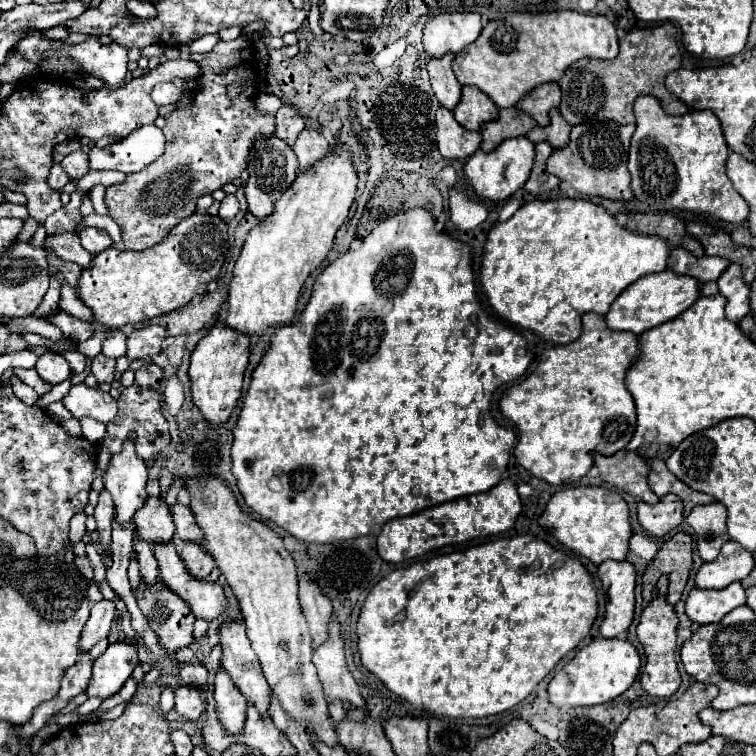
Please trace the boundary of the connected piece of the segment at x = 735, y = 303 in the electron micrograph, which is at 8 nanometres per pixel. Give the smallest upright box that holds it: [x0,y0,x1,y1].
[719,264,749,322]

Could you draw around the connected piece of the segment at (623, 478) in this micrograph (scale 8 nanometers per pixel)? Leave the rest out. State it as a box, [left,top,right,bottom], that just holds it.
[593,450,659,504]

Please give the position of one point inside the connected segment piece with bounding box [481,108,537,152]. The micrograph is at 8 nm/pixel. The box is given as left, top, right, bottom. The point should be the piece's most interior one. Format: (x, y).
(512, 123)

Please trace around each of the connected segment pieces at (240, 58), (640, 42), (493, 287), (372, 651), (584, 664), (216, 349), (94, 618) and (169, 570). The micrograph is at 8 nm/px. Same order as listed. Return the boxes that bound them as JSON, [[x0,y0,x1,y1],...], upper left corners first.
[[105,36,275,250],[559,22,689,124],[481,198,669,344],[357,536,597,718],[549,640,641,708],[189,324,249,424],[81,594,121,648],[153,542,227,622]]

